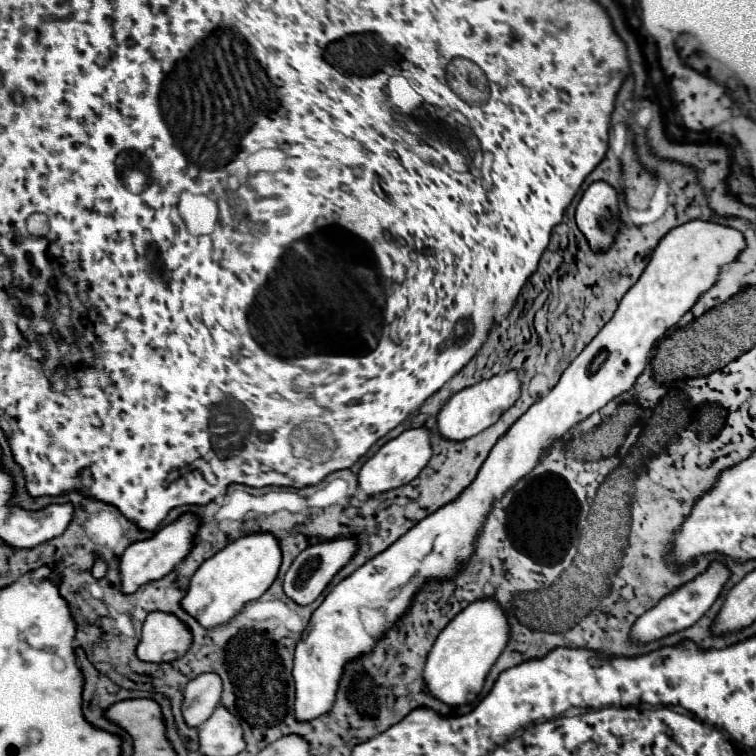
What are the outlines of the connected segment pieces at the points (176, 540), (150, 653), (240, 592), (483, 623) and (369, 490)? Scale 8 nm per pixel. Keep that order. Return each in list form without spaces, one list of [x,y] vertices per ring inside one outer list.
[[[189,513],[183,515],[179,521],[171,523],[169,527],[163,527],[159,529],[151,539],[147,541],[137,541],[133,545],[129,545],[125,549],[125,553],[121,555],[119,559],[119,573],[121,573],[121,591],[127,595],[127,593],[135,593],[141,585],[149,583],[149,581],[155,581],[155,579],[161,579],[165,577],[167,573],[171,573],[183,559],[185,555],[189,553],[191,549],[191,539],[197,531],[197,519],[191,517]]]
[[[149,613],[143,629],[141,641],[135,649],[139,661],[145,663],[171,663],[187,653],[191,645],[189,629],[171,613]]]
[[[255,533],[241,537],[221,549],[217,555],[207,559],[191,577],[187,595],[181,599],[181,609],[197,619],[201,627],[221,627],[227,625],[245,603],[259,599],[273,579],[277,577],[281,565],[279,541],[271,533]]]
[[[479,599],[465,607],[437,637],[425,663],[425,687],[427,691],[449,707],[469,705],[477,699],[485,685],[493,663],[505,649],[509,639],[507,617],[493,599]]]
[[[409,429],[401,433],[397,439],[391,439],[385,443],[359,471],[359,489],[365,493],[365,497],[375,497],[383,491],[397,489],[401,485],[407,485],[413,481],[421,469],[429,463],[431,459],[431,441],[429,441],[429,431],[427,429]]]

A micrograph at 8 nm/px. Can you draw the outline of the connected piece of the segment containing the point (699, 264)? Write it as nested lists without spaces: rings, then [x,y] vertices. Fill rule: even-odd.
[[[689,221],[671,229],[659,241],[641,279],[621,299],[613,319],[565,369],[559,383],[499,439],[479,469],[477,479],[461,493],[461,497],[425,517],[387,551],[375,555],[355,573],[337,583],[313,611],[293,657],[293,715],[297,721],[311,721],[331,711],[345,663],[373,649],[375,639],[363,627],[361,609],[383,611],[387,627],[391,627],[409,609],[413,595],[427,579],[451,579],[461,569],[461,563],[471,557],[473,541],[479,535],[493,501],[501,499],[507,489],[523,479],[555,439],[563,437],[575,423],[581,423],[611,399],[633,387],[649,361],[655,341],[677,325],[695,301],[715,285],[719,269],[733,263],[743,249],[745,239],[737,229],[709,221]]]

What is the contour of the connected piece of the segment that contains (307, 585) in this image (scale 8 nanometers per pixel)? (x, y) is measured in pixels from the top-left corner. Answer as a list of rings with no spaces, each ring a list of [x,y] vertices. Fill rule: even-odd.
[[[347,537],[347,539],[335,539],[335,541],[327,541],[327,543],[317,543],[313,547],[307,547],[305,551],[301,551],[295,561],[291,563],[291,567],[285,573],[283,579],[283,593],[295,601],[297,605],[309,605],[313,603],[323,589],[327,587],[327,583],[333,579],[333,575],[355,555],[355,539]]]

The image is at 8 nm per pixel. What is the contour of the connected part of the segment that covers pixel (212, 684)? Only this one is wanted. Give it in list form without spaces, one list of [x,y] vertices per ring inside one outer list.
[[[203,673],[183,689],[183,719],[187,727],[199,727],[219,705],[221,679],[215,673]]]

